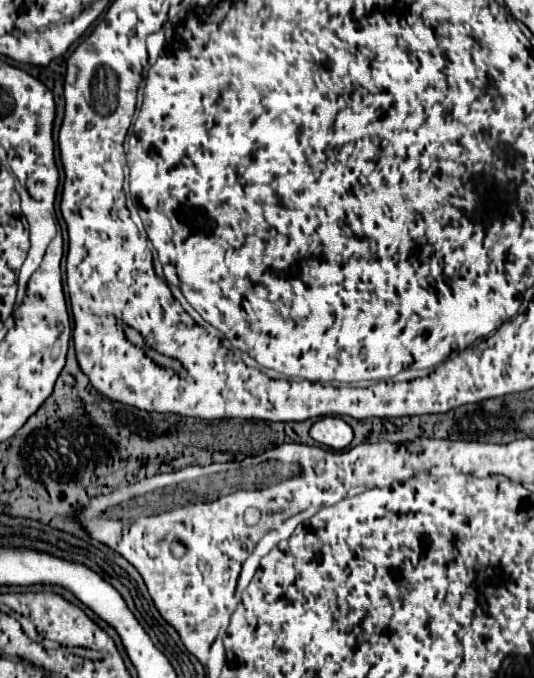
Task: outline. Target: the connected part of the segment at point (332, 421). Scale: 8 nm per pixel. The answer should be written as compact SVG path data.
M322 417L310 427L310 437L332 449L344 449L352 441L352 427L340 417Z

